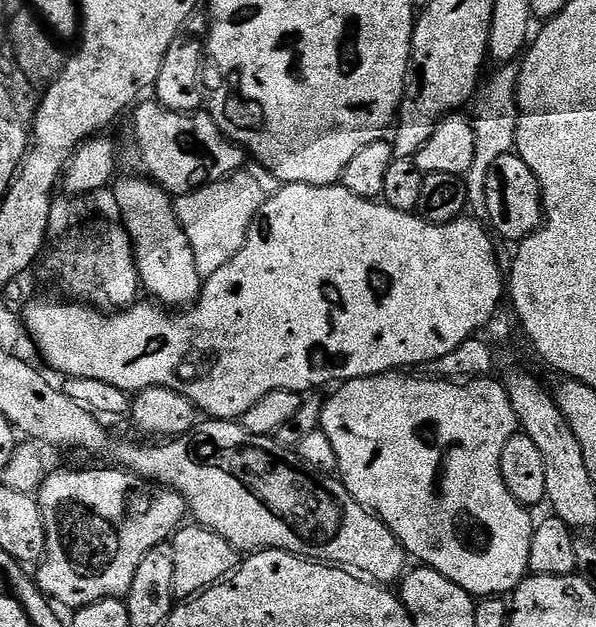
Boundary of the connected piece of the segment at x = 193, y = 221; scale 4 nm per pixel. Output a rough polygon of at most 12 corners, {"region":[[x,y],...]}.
{"region":[[248,172],[180,194],[197,272],[241,252],[263,186]]}

